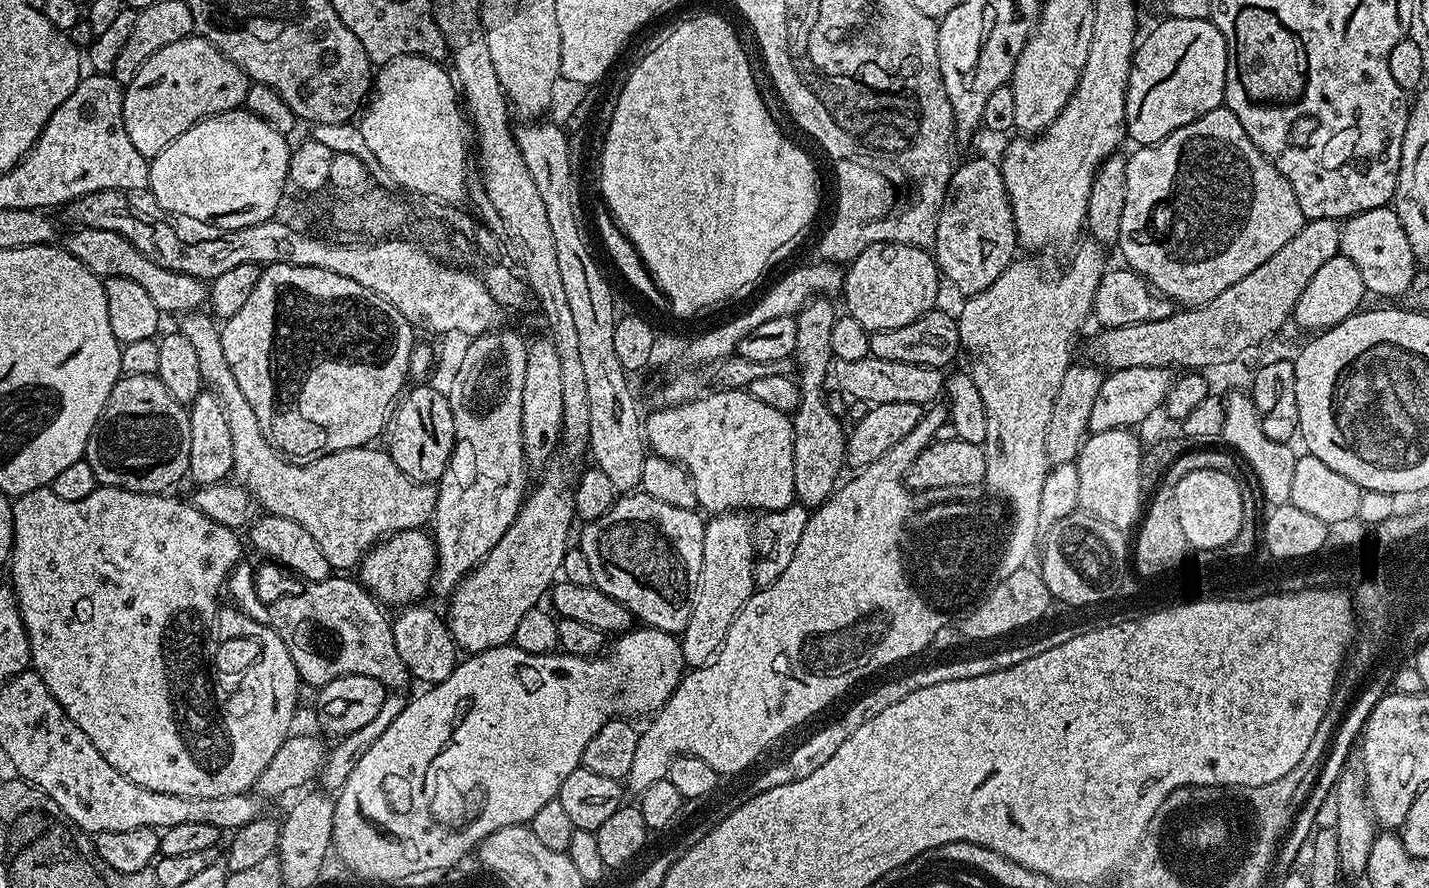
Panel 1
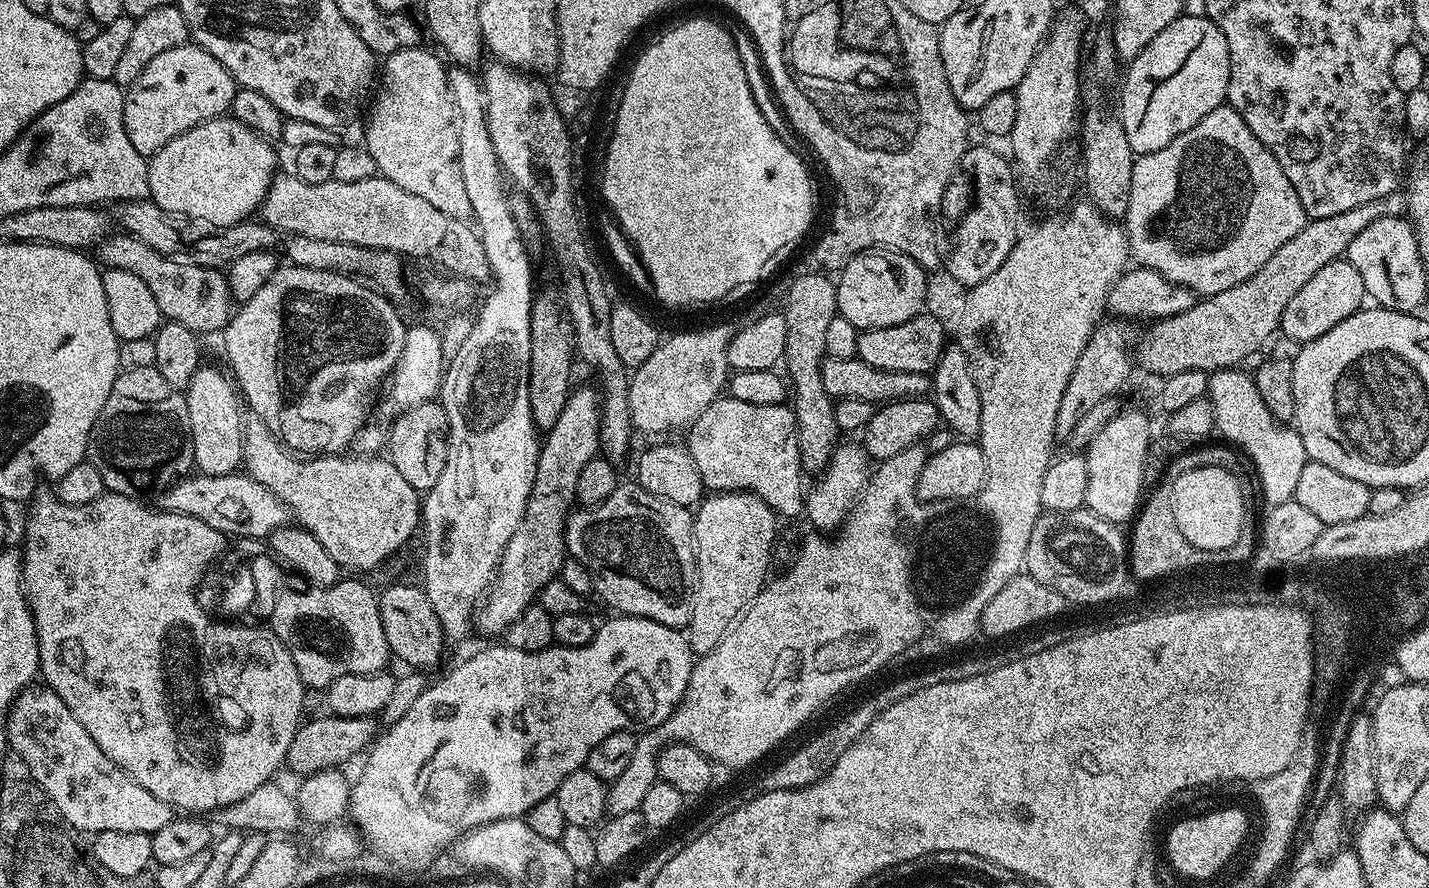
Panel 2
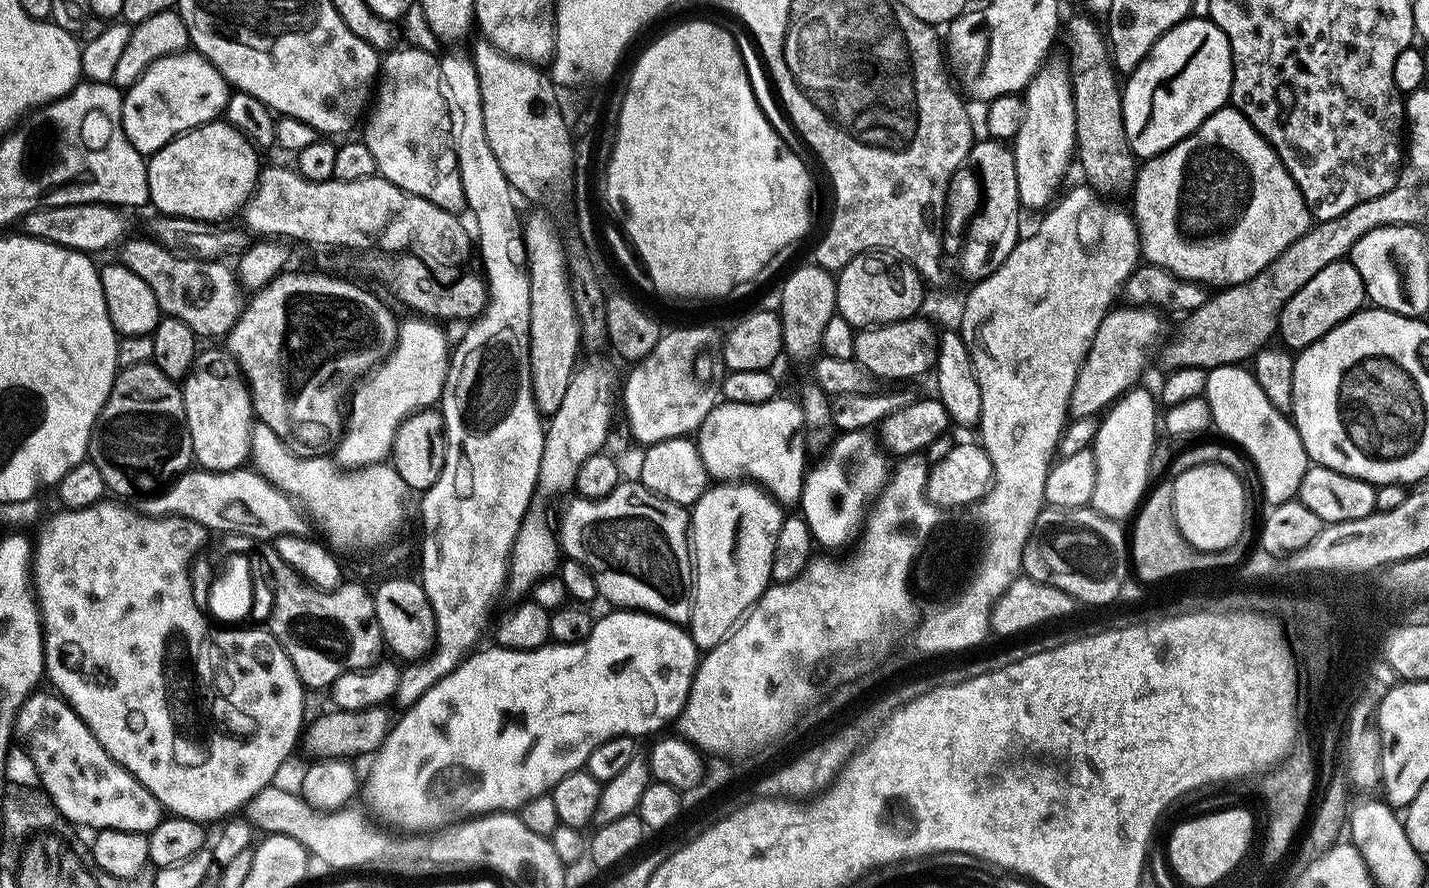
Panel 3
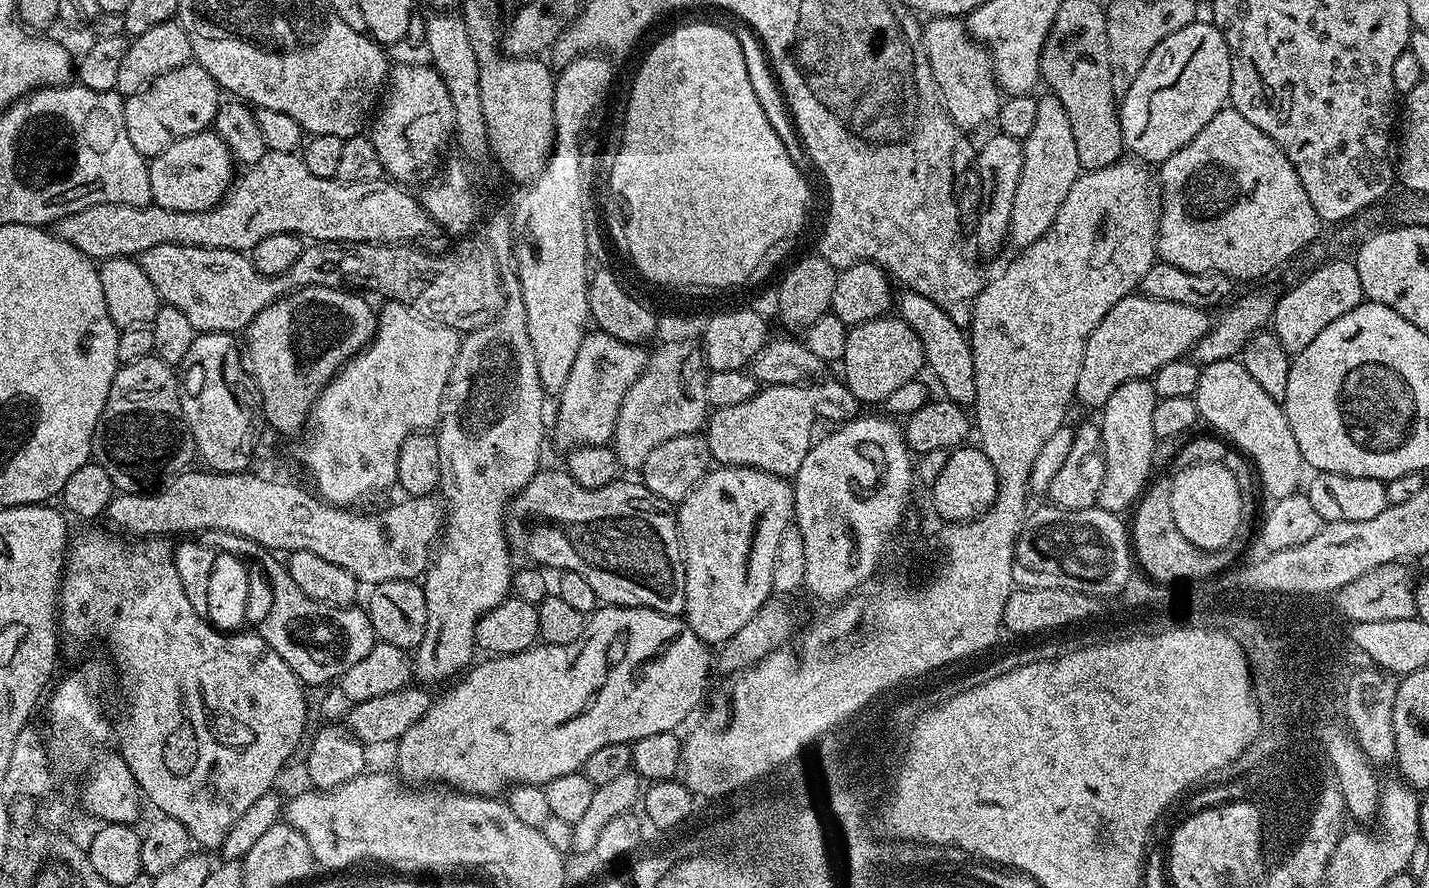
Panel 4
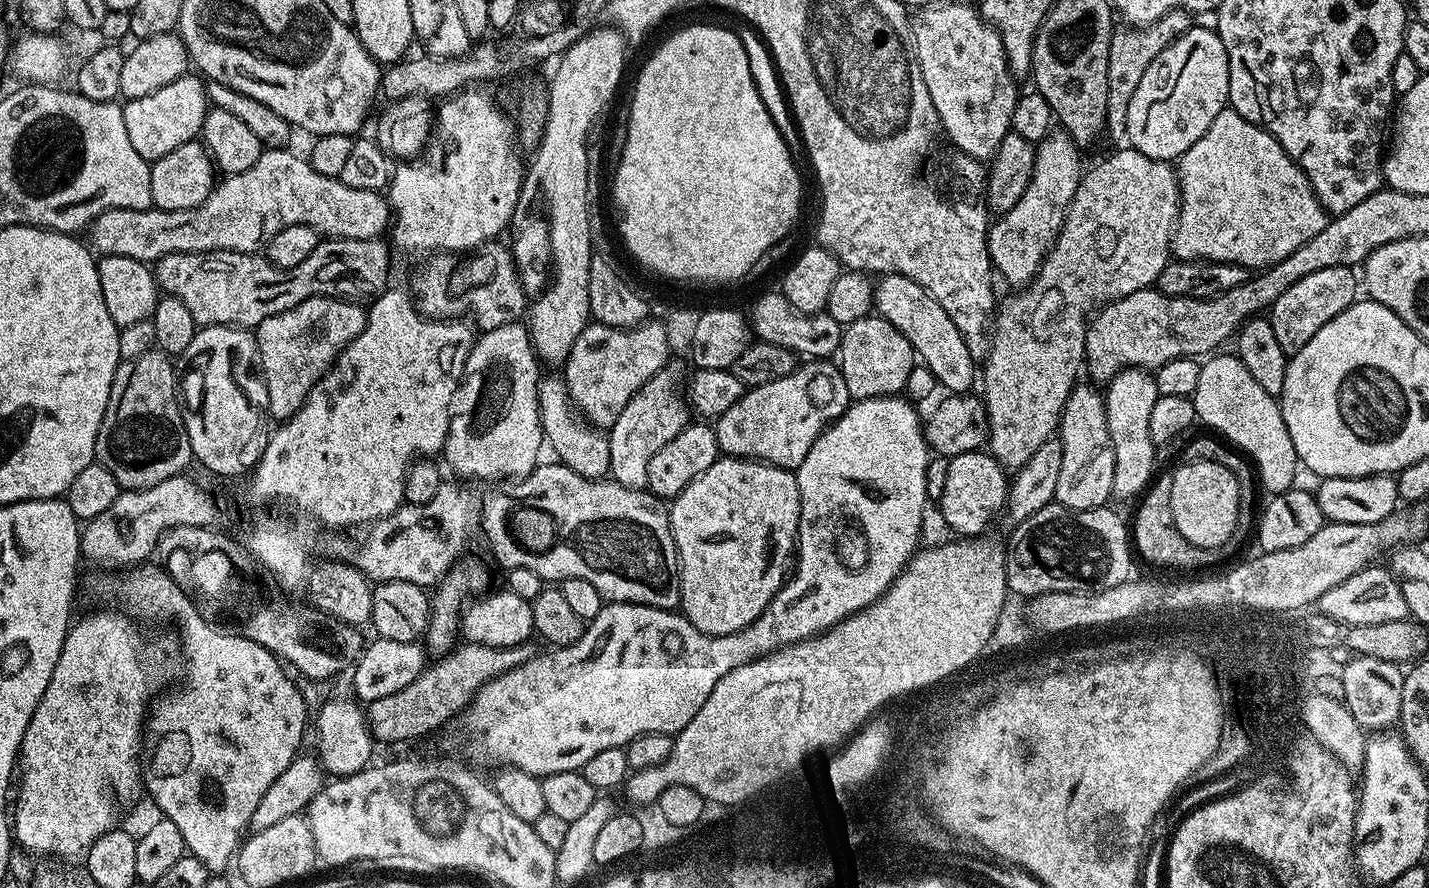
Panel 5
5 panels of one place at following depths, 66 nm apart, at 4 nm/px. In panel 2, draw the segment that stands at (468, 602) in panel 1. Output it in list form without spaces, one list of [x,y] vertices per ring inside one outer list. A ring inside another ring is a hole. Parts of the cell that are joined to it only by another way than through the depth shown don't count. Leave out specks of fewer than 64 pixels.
[[[580,388],[569,395],[566,406],[562,414],[558,414],[558,422],[547,429],[540,445],[540,457],[536,463],[536,473],[532,483],[532,493],[526,502],[526,510],[522,514],[522,522],[518,522],[518,530],[506,542],[506,550],[500,559],[500,568],[496,571],[496,580],[492,583],[490,591],[480,601],[474,613],[474,628],[484,636],[499,637],[523,612],[534,603],[539,597],[542,589],[551,580],[557,579],[560,575],[560,567],[564,565],[566,559],[566,545],[564,543],[564,530],[566,521],[573,511],[576,499],[575,487],[578,485],[578,476],[582,473],[582,468],[588,462],[598,456],[601,451],[600,446],[600,397],[597,389]]]

